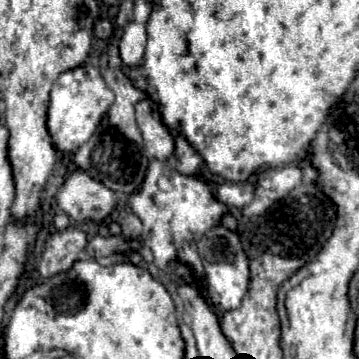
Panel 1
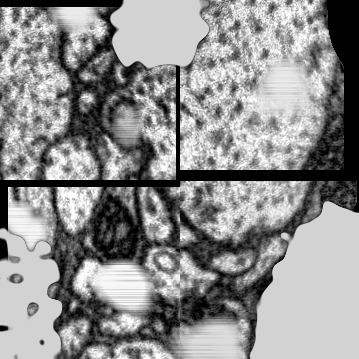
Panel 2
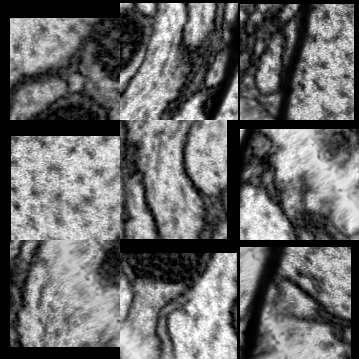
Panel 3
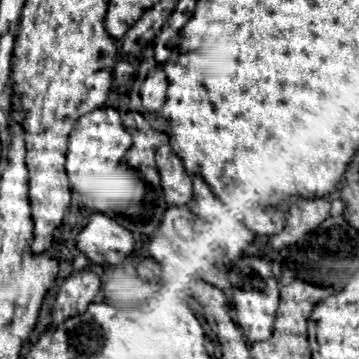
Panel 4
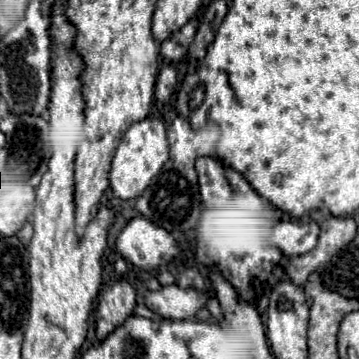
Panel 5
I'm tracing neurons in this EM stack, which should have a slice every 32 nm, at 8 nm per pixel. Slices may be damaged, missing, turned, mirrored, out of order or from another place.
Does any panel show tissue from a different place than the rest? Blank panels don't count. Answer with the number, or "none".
none

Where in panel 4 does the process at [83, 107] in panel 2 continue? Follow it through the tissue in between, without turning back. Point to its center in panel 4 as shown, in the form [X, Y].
[124, 71]

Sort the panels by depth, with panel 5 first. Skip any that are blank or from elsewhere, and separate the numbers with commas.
5, 2, 4, 1, 3

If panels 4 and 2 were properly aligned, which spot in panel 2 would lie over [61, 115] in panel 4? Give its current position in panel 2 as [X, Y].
[28, 147]

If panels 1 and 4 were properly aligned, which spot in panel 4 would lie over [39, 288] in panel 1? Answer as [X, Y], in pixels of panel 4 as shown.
[54, 329]

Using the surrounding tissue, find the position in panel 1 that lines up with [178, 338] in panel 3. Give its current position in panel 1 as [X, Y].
[294, 315]

